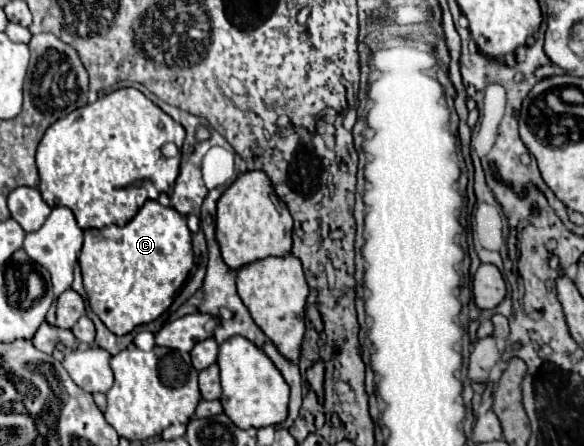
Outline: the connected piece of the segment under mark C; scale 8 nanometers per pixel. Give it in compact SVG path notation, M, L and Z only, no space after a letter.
M148 200L124 226L112 224L100 230L86 230L78 262L82 268L90 308L114 334L122 336L140 324L156 320L174 302L189 277L190 268L194 266L192 232L186 226L186 218L172 210L172 206L162 206L156 200Z

